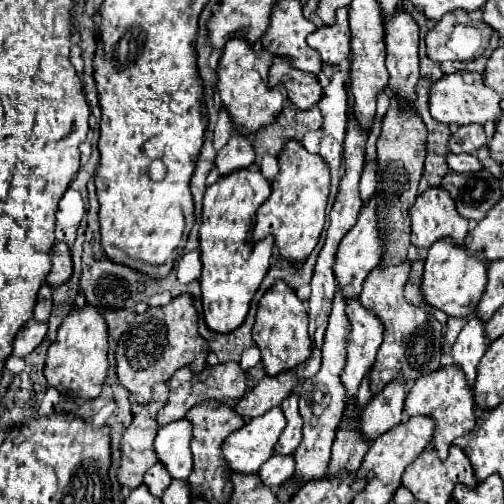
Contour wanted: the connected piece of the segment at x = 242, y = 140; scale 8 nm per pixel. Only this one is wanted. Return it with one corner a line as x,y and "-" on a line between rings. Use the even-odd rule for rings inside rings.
231,132
229,142
217,152
215,168
219,176
227,176
235,170
253,166
253,160
255,160
255,152
253,152
249,138
239,132

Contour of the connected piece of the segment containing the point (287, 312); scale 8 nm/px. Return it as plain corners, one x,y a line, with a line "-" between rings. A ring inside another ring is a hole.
281,280
275,282
275,286
269,292
265,292
265,296
261,298
261,306
257,310
257,318
253,326
253,340
255,346
259,346
261,350
263,368
269,376
277,376
281,372
293,370
309,360
311,338
307,334
307,310
285,282

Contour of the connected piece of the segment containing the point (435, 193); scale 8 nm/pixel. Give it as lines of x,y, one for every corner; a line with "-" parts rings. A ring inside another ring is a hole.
425,190
409,210
411,216
411,242
417,248
429,248
441,238
453,238
455,244
463,244
467,236
467,220
455,210
455,204
447,190

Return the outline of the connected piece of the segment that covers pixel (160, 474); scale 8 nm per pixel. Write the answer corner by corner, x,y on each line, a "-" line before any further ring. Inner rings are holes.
155,464
155,466
151,466
151,468
147,470
143,482
145,482
145,486
149,488
149,492
159,498
159,496
163,494
163,490
171,484
171,476
167,474
167,470
165,470
163,466

